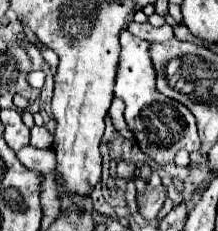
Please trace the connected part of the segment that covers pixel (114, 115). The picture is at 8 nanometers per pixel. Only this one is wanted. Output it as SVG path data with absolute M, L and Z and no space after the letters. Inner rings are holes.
M113 99L111 109L109 109L109 117L111 117L113 125L115 129L117 129L117 133L119 133L119 135L123 135L125 139L134 140L132 132L129 131L127 123L125 123L124 108L125 105L121 99Z

